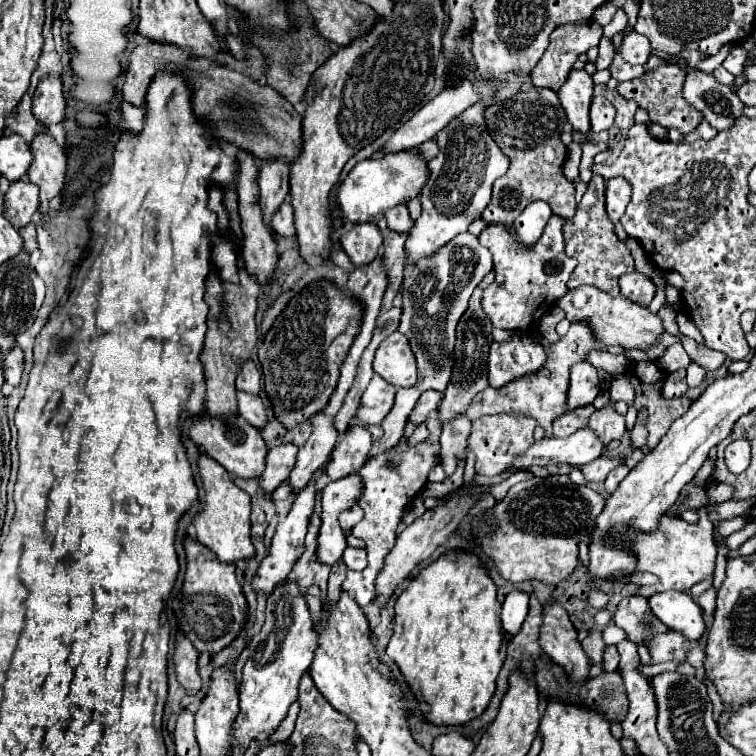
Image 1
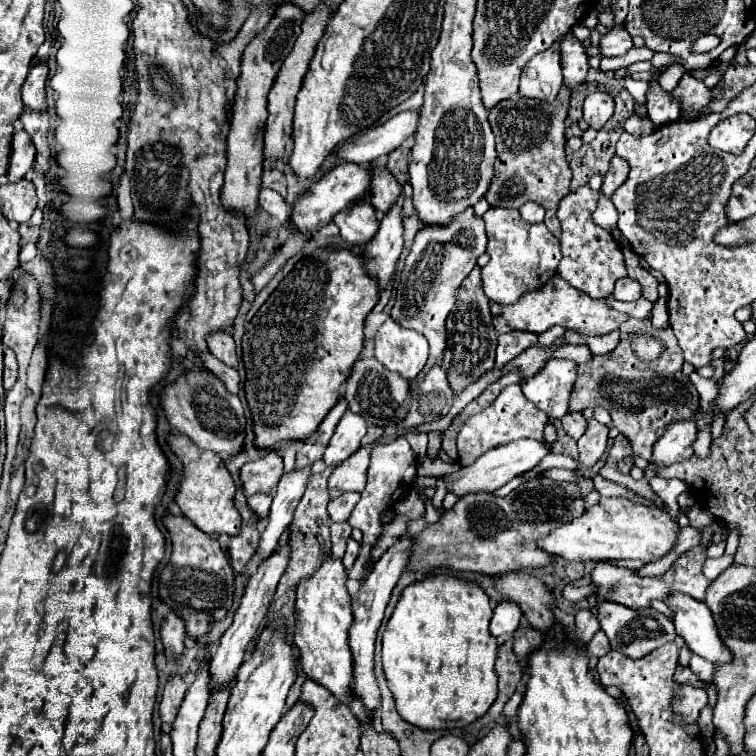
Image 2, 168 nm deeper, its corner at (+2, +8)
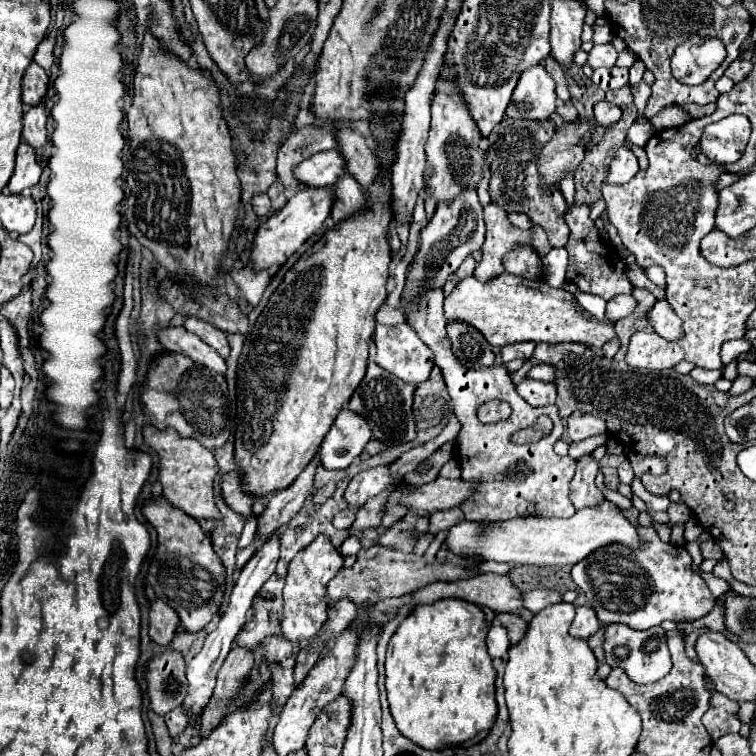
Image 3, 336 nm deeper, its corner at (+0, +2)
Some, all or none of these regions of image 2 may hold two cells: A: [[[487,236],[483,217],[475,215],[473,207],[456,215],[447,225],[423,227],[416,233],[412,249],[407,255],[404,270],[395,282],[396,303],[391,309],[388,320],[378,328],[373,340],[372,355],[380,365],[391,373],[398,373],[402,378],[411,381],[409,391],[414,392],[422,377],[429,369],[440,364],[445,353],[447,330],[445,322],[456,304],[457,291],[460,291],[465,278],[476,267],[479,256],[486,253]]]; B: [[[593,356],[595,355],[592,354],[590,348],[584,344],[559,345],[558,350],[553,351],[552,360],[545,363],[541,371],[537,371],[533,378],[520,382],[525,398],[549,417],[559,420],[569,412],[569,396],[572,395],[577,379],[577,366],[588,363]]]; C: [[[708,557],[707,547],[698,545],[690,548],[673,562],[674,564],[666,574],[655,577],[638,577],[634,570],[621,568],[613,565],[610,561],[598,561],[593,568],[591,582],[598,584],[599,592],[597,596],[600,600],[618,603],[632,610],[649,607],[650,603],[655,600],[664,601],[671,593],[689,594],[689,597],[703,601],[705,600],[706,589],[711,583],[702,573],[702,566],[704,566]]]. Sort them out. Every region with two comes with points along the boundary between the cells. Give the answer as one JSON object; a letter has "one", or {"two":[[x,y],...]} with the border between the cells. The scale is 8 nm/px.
{"A":{"two":[[389,317],[403,327],[418,331],[428,343],[428,356],[425,364],[411,381]]},"B":{"two":[[552,357],[566,357],[579,363]]},"C":"one"}

